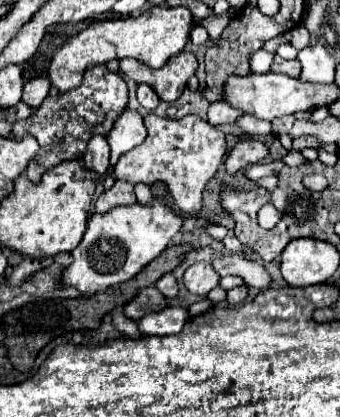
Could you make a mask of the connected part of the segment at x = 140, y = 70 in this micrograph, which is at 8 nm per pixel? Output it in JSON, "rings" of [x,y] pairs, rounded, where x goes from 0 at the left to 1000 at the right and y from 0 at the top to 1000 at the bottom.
{"rings":[[[541,122],[500,137],[500,146],[471,165],[429,165],[429,156],[406,156],[406,146],[382,141],[353,146],[359,180],[382,185],[394,199],[441,204],[465,233],[494,247],[512,247],[535,228],[547,194],[576,175],[576,161],[576,137]]]}

